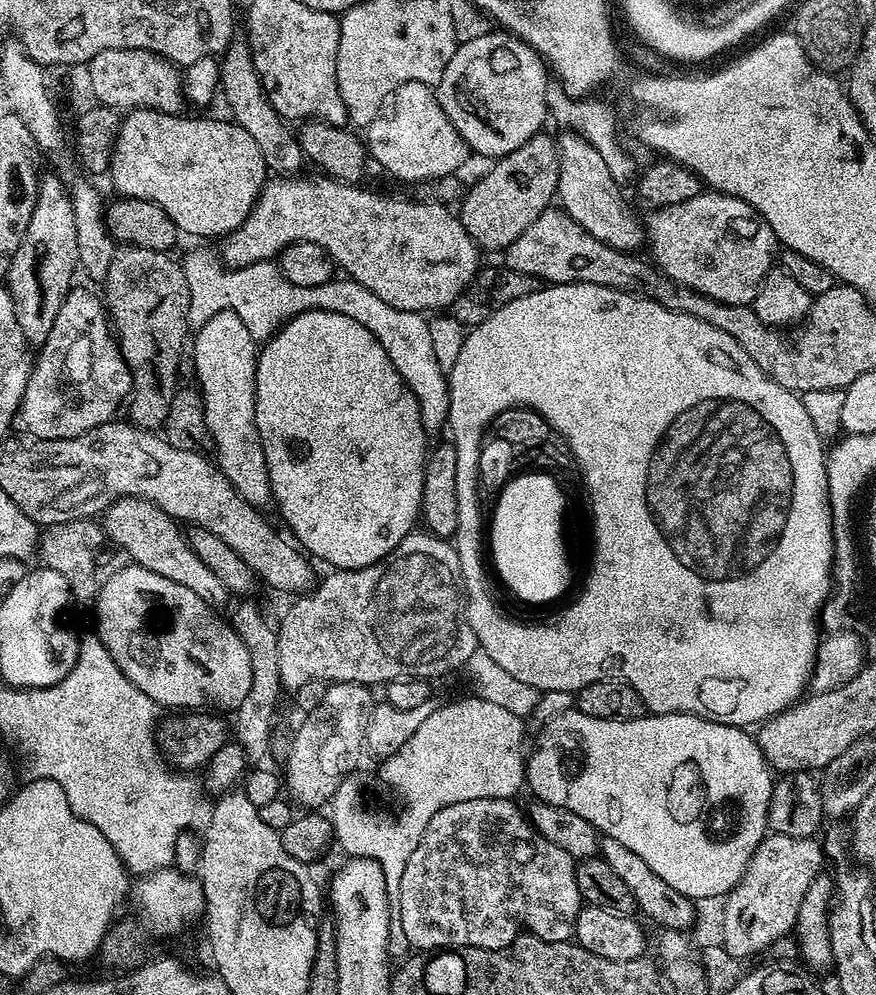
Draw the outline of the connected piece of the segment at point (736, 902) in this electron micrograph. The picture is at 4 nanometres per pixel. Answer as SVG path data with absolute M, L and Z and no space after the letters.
M772 832L754 850L746 870L732 891L723 897L724 921L720 924L722 946L743 960L767 953L778 938L795 929L798 906L806 898L806 890L821 875L826 857L819 839L811 836L787 836Z

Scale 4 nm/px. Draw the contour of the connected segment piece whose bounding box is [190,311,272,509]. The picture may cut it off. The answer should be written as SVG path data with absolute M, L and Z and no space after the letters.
M212 312L209 315L209 320L205 322L200 328L200 333L195 333L194 339L190 344L190 356L192 352L192 364L196 367L196 380L198 383L198 391L203 400L203 412L206 426L209 428L209 434L212 438L211 447L216 450L214 455L215 463L218 465L220 472L225 478L232 483L232 488L237 492L246 502L250 502L253 507L263 509L264 503L269 503L272 500L272 487L270 486L270 478L266 470L266 458L262 450L262 442L260 441L260 432L256 428L256 358L258 355L258 341L256 341L250 334L250 330L246 330L246 322L242 322L242 318L238 318L236 312Z

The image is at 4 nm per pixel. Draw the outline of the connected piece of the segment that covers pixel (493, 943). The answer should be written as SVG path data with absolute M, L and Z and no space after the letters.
M470 798L470 802L454 802L454 806L438 810L438 814L430 818L418 846L414 846L414 854L410 854L409 860L406 861L406 870L402 870L402 882L394 894L395 903L400 903L398 922L402 926L402 934L406 934L406 942L413 949L505 948L523 932L542 938L546 942L573 939L576 919L582 907L576 877L577 861L573 860L570 854L566 854L566 850L554 846L554 842L546 842L546 838L542 838L542 834L538 834L536 827L529 822L525 809L519 808L516 803L515 799L506 798Z

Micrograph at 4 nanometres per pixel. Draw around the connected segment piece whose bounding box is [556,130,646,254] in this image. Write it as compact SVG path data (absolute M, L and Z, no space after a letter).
M572 130L561 132L564 133L558 136L560 173L556 187L559 207L570 214L570 218L574 218L582 230L594 234L598 242L606 242L606 246L629 254L640 250L636 248L643 249L646 233L641 217L636 217L635 210L628 205L628 200L624 197L625 189L610 175L606 162L602 162L602 154L594 150L584 135Z

